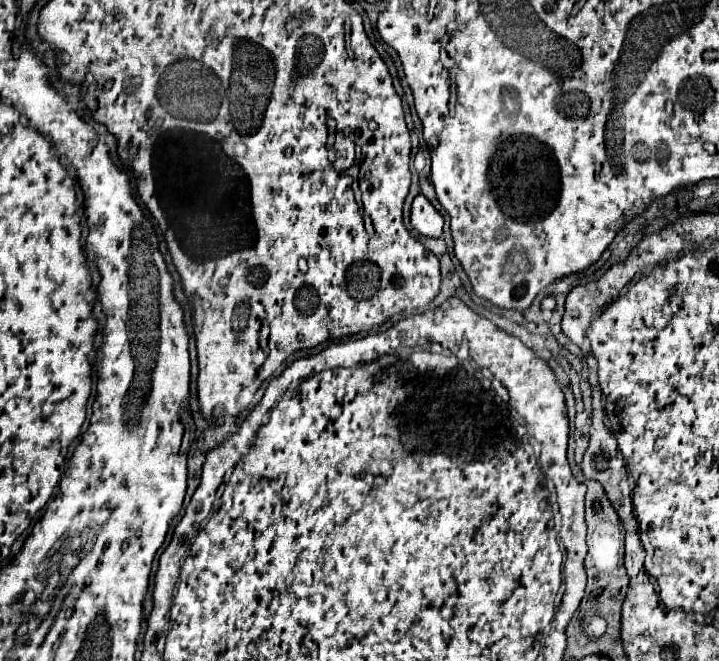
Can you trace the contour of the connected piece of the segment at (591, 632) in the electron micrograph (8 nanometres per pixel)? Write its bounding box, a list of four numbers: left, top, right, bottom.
[585,616,605,636]

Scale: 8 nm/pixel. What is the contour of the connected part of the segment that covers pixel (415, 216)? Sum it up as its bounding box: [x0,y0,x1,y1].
[411,196,443,238]

